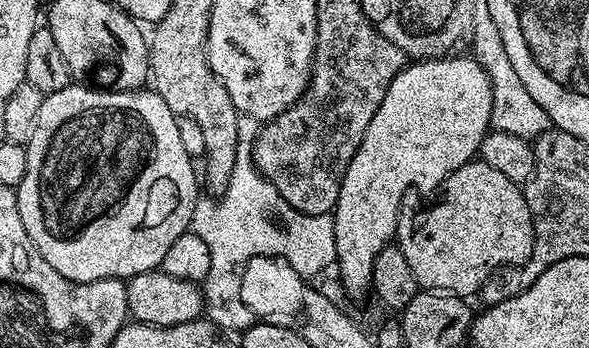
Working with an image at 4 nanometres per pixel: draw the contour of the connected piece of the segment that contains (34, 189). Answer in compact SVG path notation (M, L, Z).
M71 85L60 89L56 93L45 96L40 105L40 117L36 117L36 133L32 133L30 142L25 144L28 153L28 173L24 173L24 181L18 188L18 208L20 221L24 221L24 229L28 229L28 237L36 245L40 257L56 269L64 277L77 283L91 283L101 279L130 279L145 271L161 268L164 253L168 253L172 241L180 237L191 226L194 217L194 206L199 201L198 175L194 172L195 160L184 149L180 142L179 116L168 109L161 95L153 89L139 89L137 91L108 91L93 85Z

